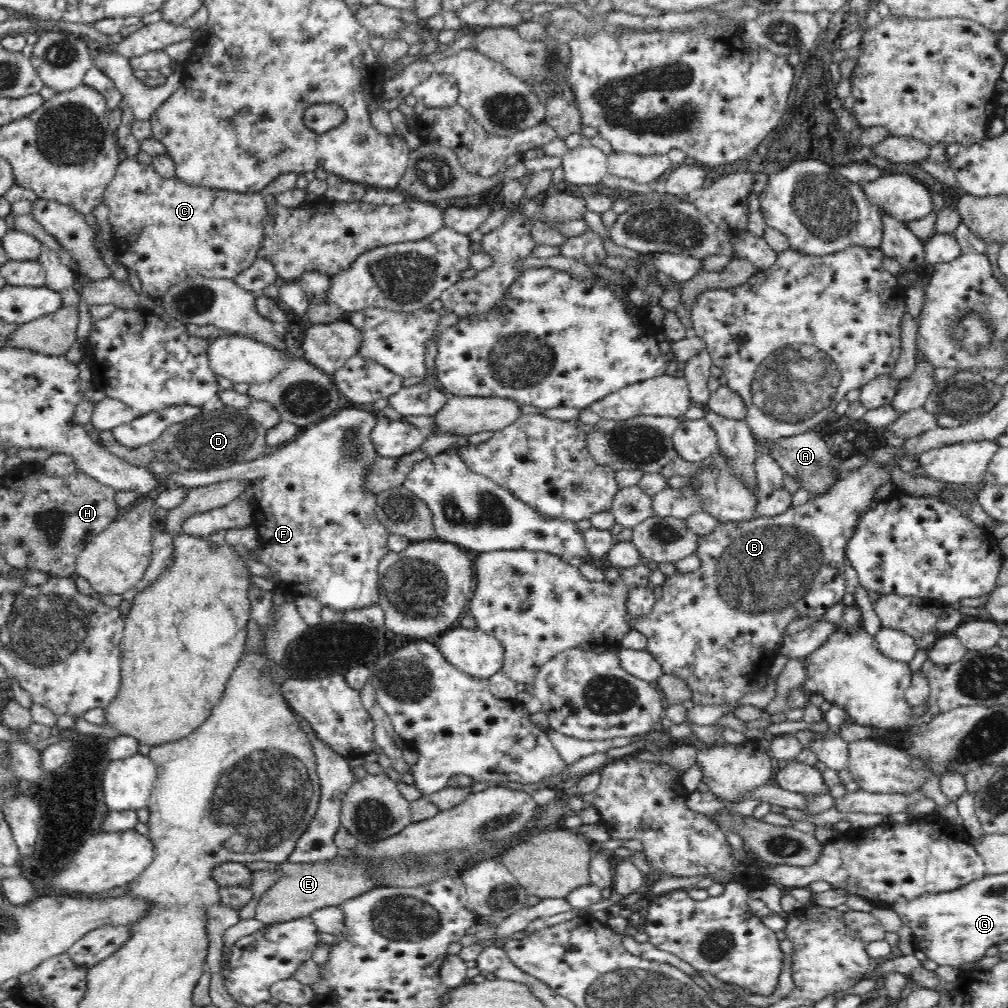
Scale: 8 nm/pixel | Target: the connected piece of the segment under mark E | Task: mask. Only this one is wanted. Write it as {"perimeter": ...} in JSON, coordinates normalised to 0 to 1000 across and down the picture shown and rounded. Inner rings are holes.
{"perimeter":[[[332,851],[314,856],[294,857],[284,854],[276,855],[275,858],[281,868],[259,889],[250,909],[262,918],[286,915],[309,908],[313,903],[339,897],[371,881],[371,872],[363,868],[361,858],[351,854],[341,856]]]}

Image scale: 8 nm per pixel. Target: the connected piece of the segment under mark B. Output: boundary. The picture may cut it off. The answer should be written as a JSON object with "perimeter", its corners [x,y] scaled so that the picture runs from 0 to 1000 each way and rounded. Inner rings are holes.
{"perimeter":[[[882,442],[865,447],[865,450],[862,451],[862,456],[864,456],[862,461],[850,467],[836,470],[834,477],[831,477],[826,482],[826,485],[822,486],[822,489],[808,493],[792,504],[784,503],[778,510],[764,513],[750,512],[746,516],[734,518],[714,518],[708,528],[693,532],[691,551],[696,558],[696,562],[689,567],[687,567],[687,569],[674,569],[672,567],[667,572],[663,572],[658,580],[659,587],[657,592],[650,595],[651,600],[647,603],[643,611],[627,612],[625,609],[622,610],[621,618],[624,619],[626,625],[635,627],[642,634],[642,647],[649,652],[649,655],[655,658],[658,669],[673,671],[673,673],[682,677],[686,685],[686,694],[688,699],[716,701],[723,697],[732,697],[740,688],[748,686],[748,679],[757,675],[766,661],[768,654],[774,650],[774,643],[776,643],[776,635],[778,635],[780,622],[790,614],[815,611],[822,603],[825,603],[825,599],[810,599],[810,603],[802,601],[804,597],[812,597],[812,589],[813,589],[812,585],[825,585],[829,589],[827,595],[829,595],[830,599],[836,595],[839,589],[838,542],[847,530],[853,511],[861,504],[863,496],[867,494],[869,484],[873,480],[877,480],[877,478],[888,477],[887,474],[884,474],[883,469],[881,469],[881,464],[888,462],[889,460],[885,456],[894,451],[895,445],[887,445]]]}

